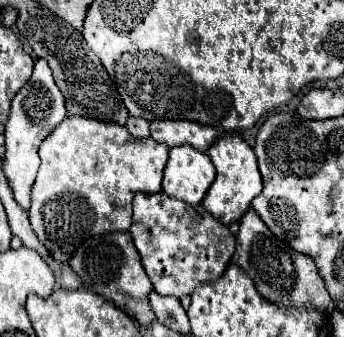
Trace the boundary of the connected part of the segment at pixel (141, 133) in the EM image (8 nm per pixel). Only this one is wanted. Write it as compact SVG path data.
M129 116L125 128L127 128L135 138L149 138L149 122L147 122L145 118Z

